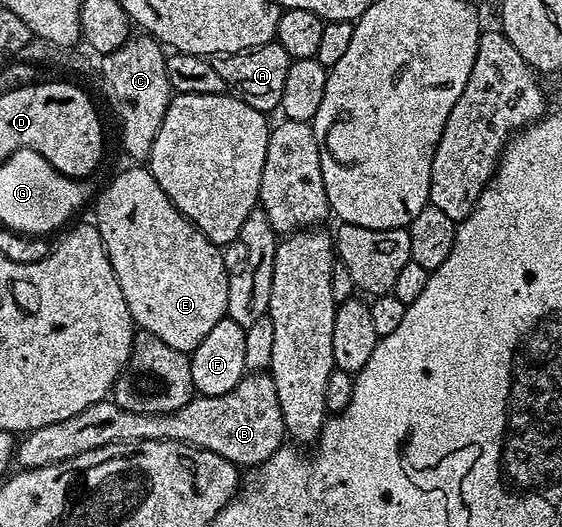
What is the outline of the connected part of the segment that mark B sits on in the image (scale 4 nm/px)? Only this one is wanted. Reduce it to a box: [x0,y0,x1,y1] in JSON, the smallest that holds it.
[17,372,285,470]

